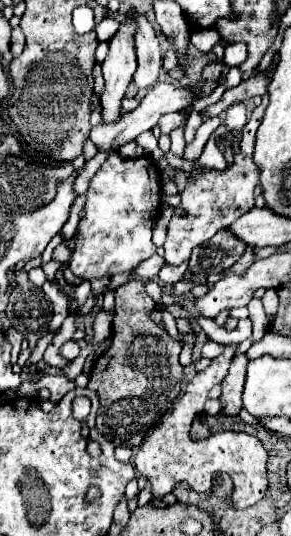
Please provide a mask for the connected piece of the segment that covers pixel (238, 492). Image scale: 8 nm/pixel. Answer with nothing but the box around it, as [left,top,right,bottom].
[133,344,267,510]

